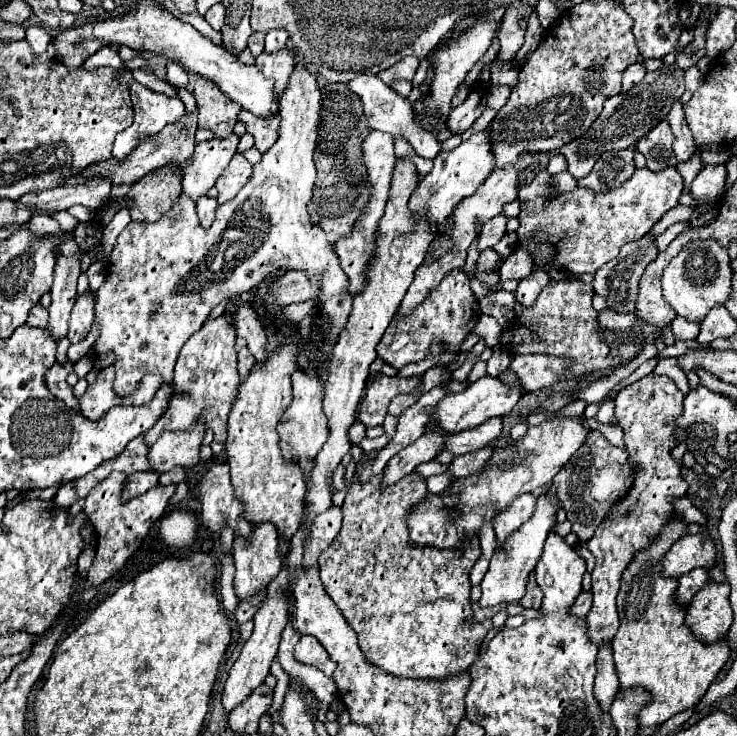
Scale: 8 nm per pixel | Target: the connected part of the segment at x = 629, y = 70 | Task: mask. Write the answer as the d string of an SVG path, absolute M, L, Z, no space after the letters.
M634 63L634 65L626 67L624 73L622 73L622 93L626 93L628 89L632 89L632 85L642 81L644 75L646 75L646 71L644 71L644 67L640 63Z

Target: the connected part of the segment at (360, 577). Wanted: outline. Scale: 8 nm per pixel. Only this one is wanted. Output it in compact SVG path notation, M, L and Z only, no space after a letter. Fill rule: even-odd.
M410 473L408 477L402 477L402 481L398 481L396 485L392 485L390 489L380 489L380 477L374 477L374 481L366 483L366 485L358 485L358 481L354 479L354 485L350 489L350 493L344 499L344 523L342 529L338 533L338 537L334 539L334 545L330 545L330 549L326 549L326 553L322 553L322 569L320 569L320 579L324 581L324 589L328 593L328 597L336 603L336 607L342 611L344 619L348 621L348 625L356 631L358 635L358 645L364 653L364 657L372 663L378 665L380 669L384 669L386 673L394 675L394 677L412 677L412 679L436 679L436 681L444 681L448 677L454 677L458 673L466 673L468 667L474 663L474 657L478 657L480 645L486 637L486 633L492 629L492 621L474 621L472 617L472 609L470 609L470 569L476 563L476 559L480 557L480 545L466 545L464 553L458 555L456 551L448 551L448 549L438 549L438 547L410 547L408 545L408 527L406 527L406 513L410 509L410 505L416 505L420 501L420 497L428 493L424 477L420 477L418 473Z

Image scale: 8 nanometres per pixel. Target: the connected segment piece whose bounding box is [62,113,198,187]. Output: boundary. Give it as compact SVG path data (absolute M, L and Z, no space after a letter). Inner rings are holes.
M196 113L194 115L184 115L174 125L166 125L166 129L162 129L162 133L158 133L158 137L154 137L154 141L140 143L126 159L108 159L108 161L100 161L96 165L88 165L78 175L72 175L70 179L64 179L62 187L78 187L78 185L84 185L86 181L90 181L94 177L102 177L102 179L110 181L112 187L132 185L134 181L138 181L146 173L150 173L150 171L154 171L154 169L158 169L158 167L162 167L162 165L166 165L170 161L182 163L182 161L186 161L186 157L190 157L190 149L194 149L196 121L198 121Z

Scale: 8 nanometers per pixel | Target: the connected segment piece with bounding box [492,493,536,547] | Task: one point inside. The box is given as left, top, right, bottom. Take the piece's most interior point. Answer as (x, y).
(511, 520)

